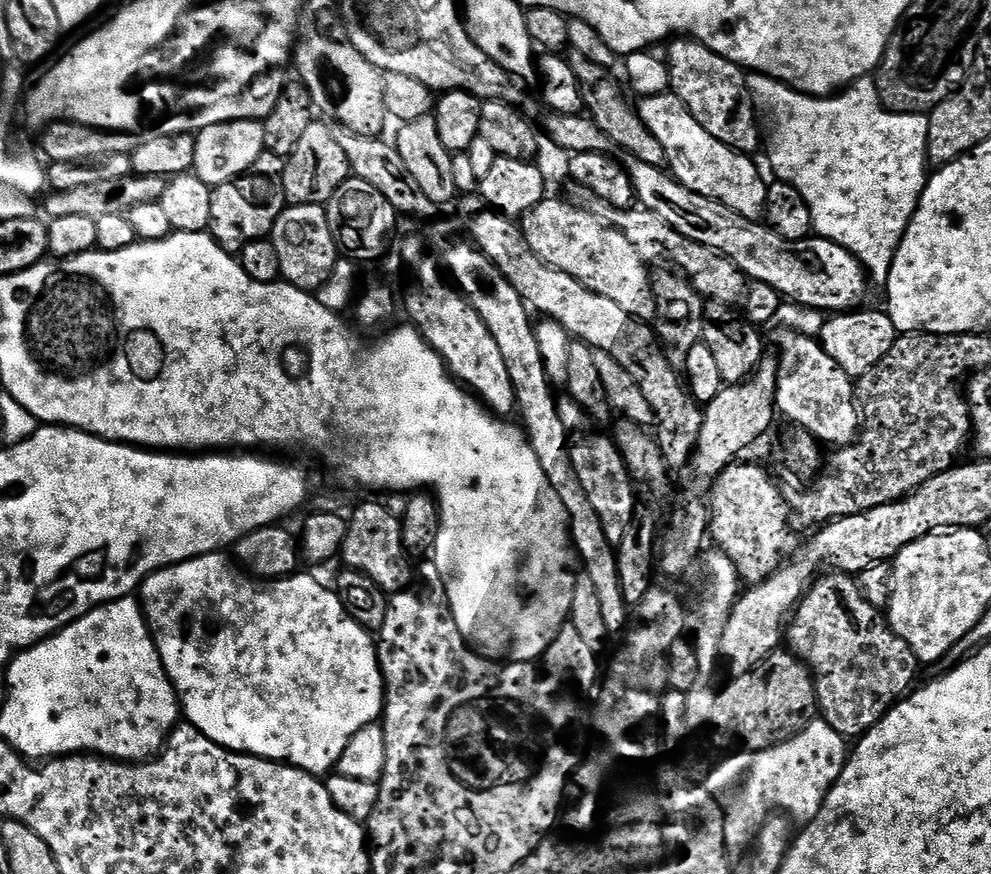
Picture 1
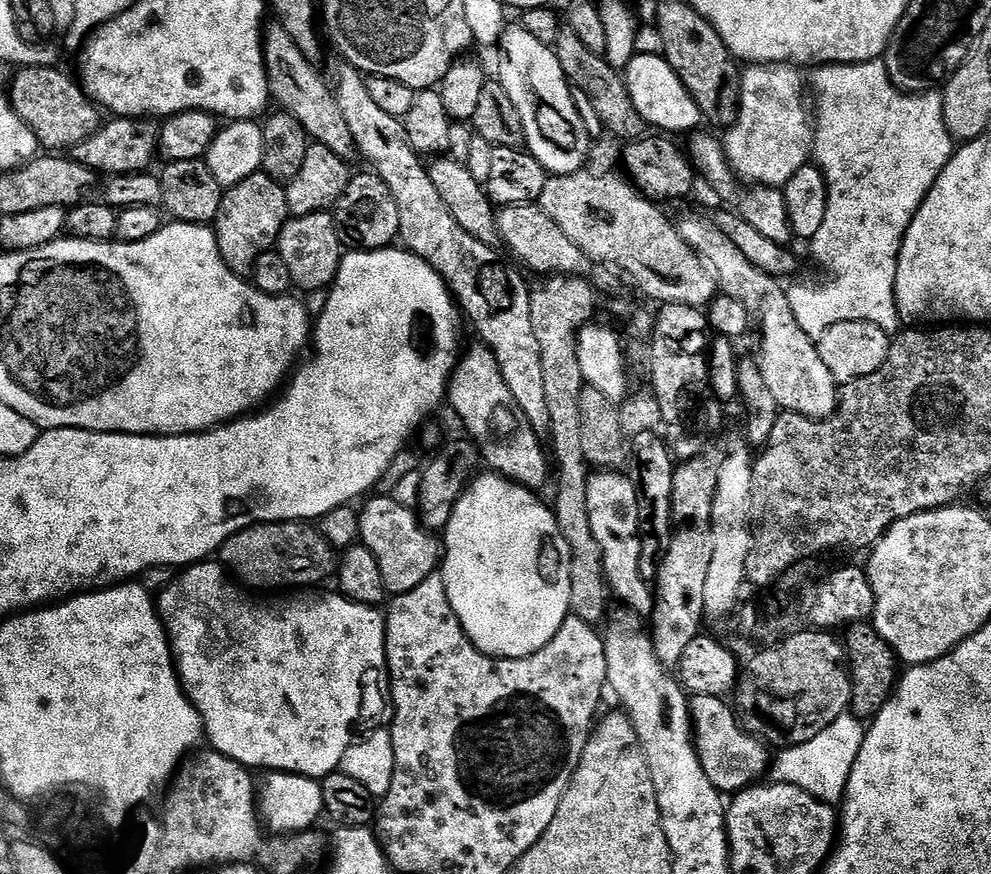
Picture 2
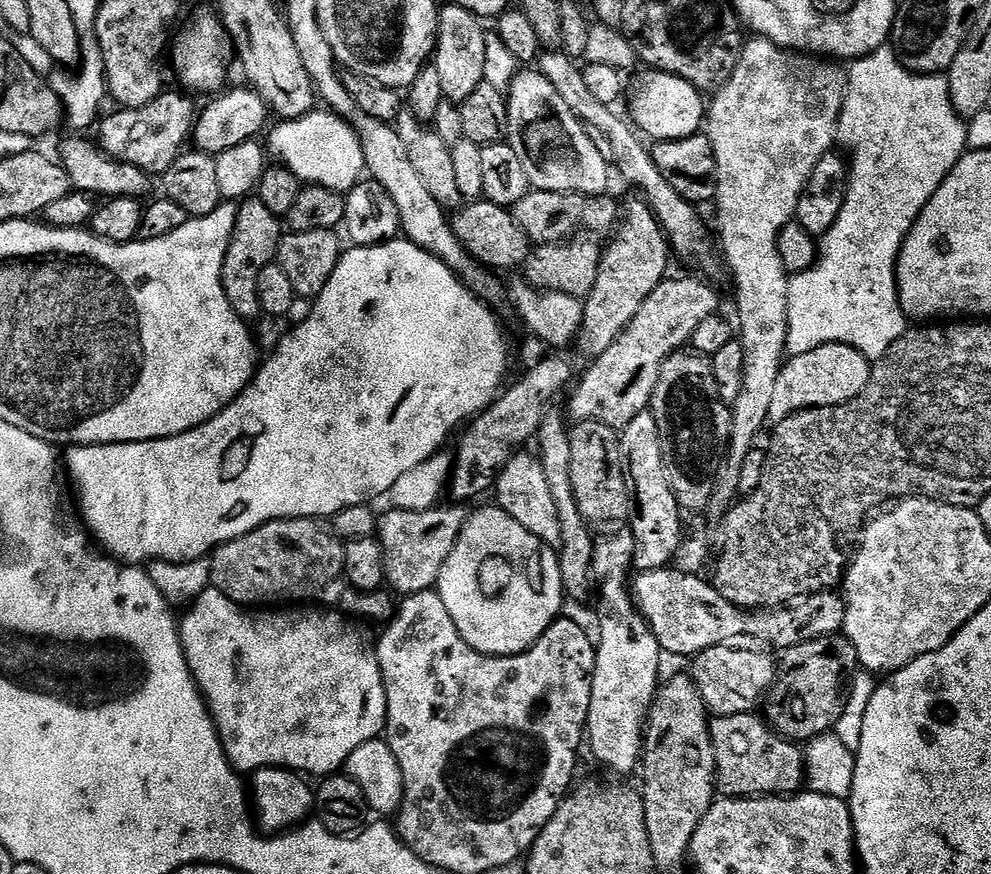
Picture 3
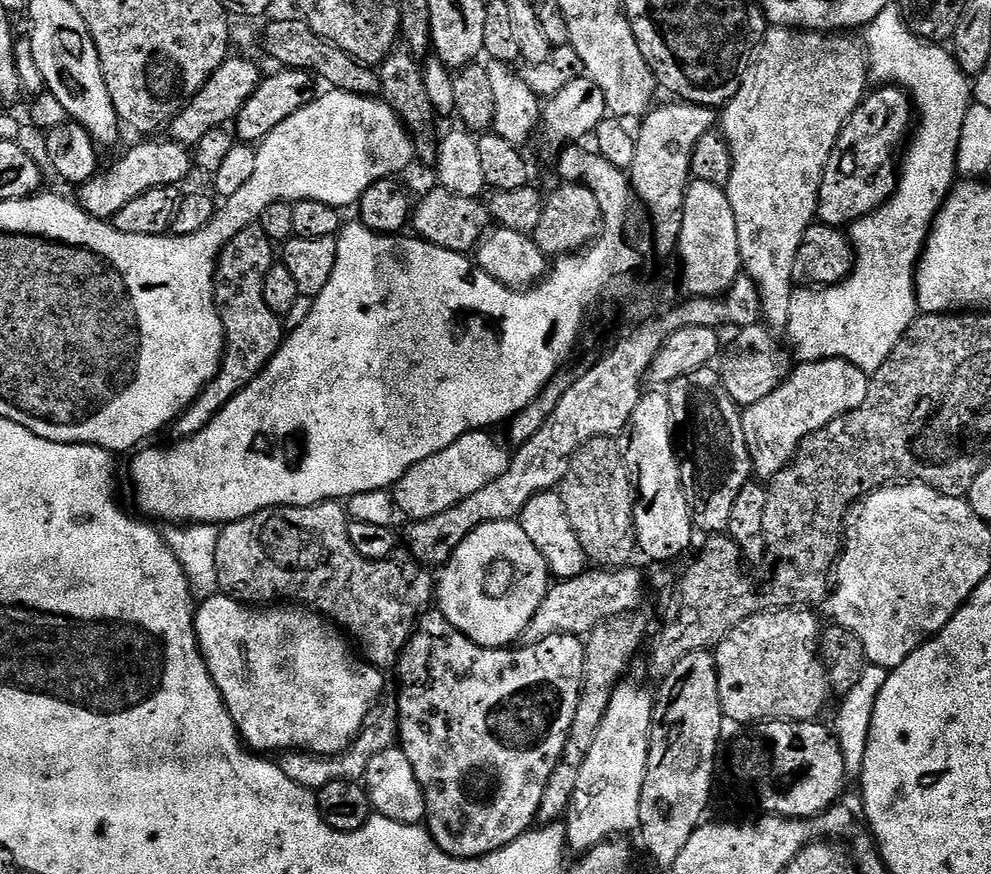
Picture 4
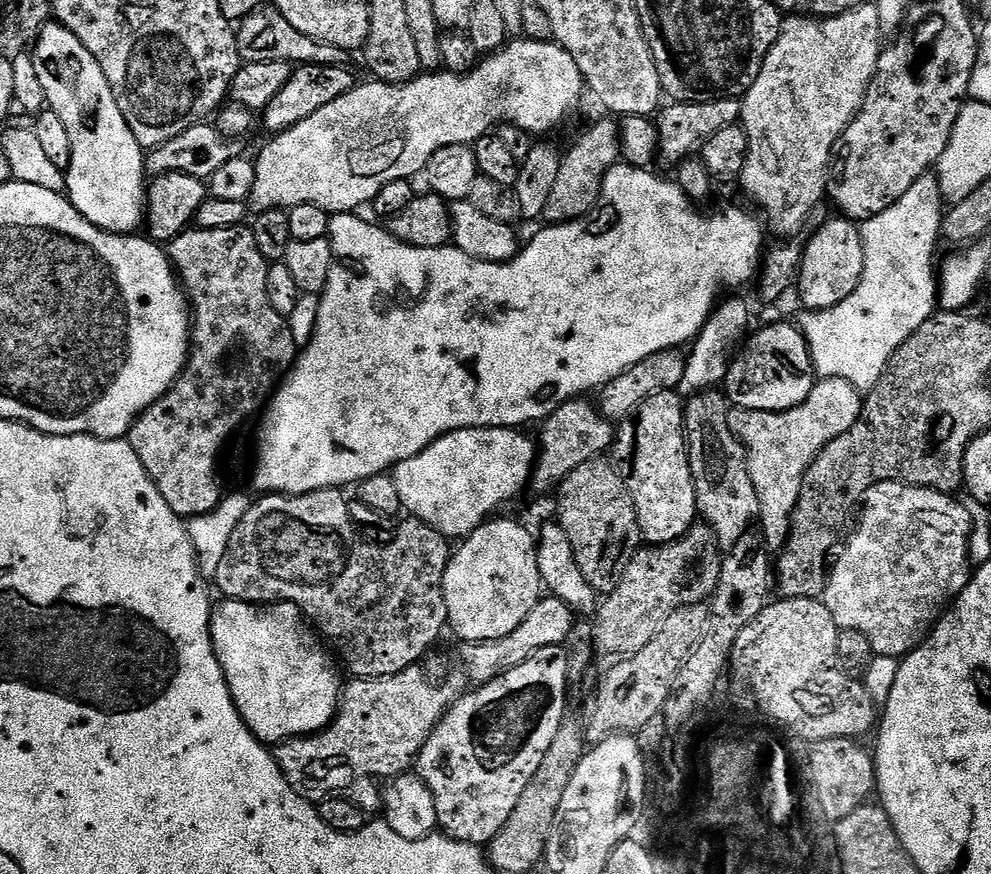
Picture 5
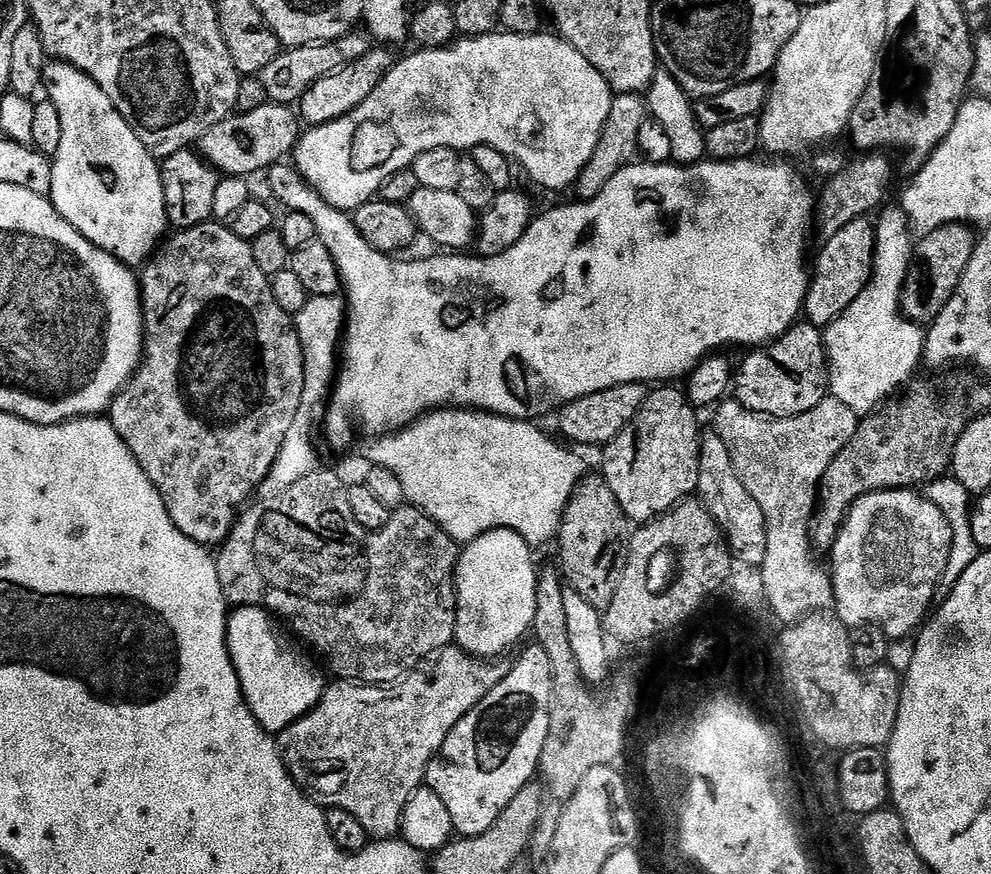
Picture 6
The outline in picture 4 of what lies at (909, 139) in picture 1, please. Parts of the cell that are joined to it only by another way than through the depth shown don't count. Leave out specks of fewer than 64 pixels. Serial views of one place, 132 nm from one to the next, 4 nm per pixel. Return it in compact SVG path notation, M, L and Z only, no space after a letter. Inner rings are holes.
M888 3L882 14L878 14L878 18L866 25L862 32L862 43L868 58L869 77L877 85L895 86L909 93L918 119L907 145L908 153L902 156L902 163L898 168L896 193L878 210L851 225L850 243L854 263L848 277L841 284L834 284L830 288L797 287L790 298L786 336L796 343L794 356L801 364L809 364L815 360L845 360L871 374L880 369L886 358L890 358L894 346L898 346L908 327L916 321L916 270L932 224L958 180L958 146L966 114L974 103L974 88L969 77L961 70L955 55L947 47L944 49L939 43L923 40L909 30L908 23L900 14L899 3Z

